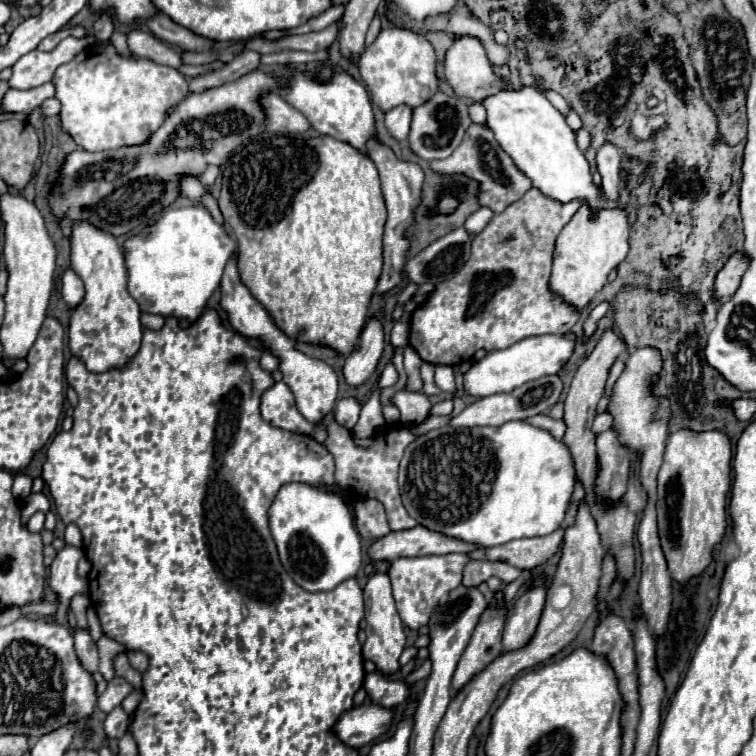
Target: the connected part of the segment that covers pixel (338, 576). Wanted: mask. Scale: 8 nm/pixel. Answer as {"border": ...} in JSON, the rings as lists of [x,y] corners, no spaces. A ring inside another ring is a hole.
{"border":[[[304,484],[282,486],[270,506],[270,530],[288,576],[308,592],[326,592],[354,578],[362,564],[360,536],[342,496]]]}

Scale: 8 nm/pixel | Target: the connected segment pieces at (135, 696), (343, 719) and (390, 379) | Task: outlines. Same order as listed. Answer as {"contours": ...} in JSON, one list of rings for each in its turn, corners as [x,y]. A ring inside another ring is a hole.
{"contours":[[[[134,690],[134,692],[130,692],[130,694],[124,698],[124,702],[122,702],[122,708],[124,708],[128,714],[132,714],[132,712],[136,710],[136,706],[138,706],[140,698],[142,698],[142,692],[140,692],[140,690]]],[[[362,704],[344,712],[334,724],[332,732],[338,740],[350,748],[360,748],[378,740],[392,722],[392,710],[380,710],[380,706]]],[[[388,362],[386,366],[384,366],[384,370],[382,370],[382,376],[380,376],[380,388],[388,388],[388,386],[394,386],[398,382],[398,372],[396,372],[396,368],[394,368],[394,364],[392,362]]]]}

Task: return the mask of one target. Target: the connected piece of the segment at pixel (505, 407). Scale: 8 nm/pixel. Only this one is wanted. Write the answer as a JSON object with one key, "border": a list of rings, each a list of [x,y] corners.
{"border":[[[554,374],[554,376],[542,376],[538,380],[532,380],[508,394],[492,394],[486,398],[480,398],[476,402],[472,402],[470,406],[466,406],[458,416],[454,416],[448,424],[452,428],[474,428],[474,426],[502,426],[510,420],[526,420],[530,416],[542,414],[548,408],[552,408],[562,392],[562,380]]]}

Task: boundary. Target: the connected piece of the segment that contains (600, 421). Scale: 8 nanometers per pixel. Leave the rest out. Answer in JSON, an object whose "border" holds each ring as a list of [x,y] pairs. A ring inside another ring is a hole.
{"border":[[[602,412],[602,414],[596,416],[596,420],[594,420],[594,424],[592,424],[592,432],[598,436],[598,434],[606,432],[610,426],[612,426],[612,416],[610,416],[608,412]]]}

